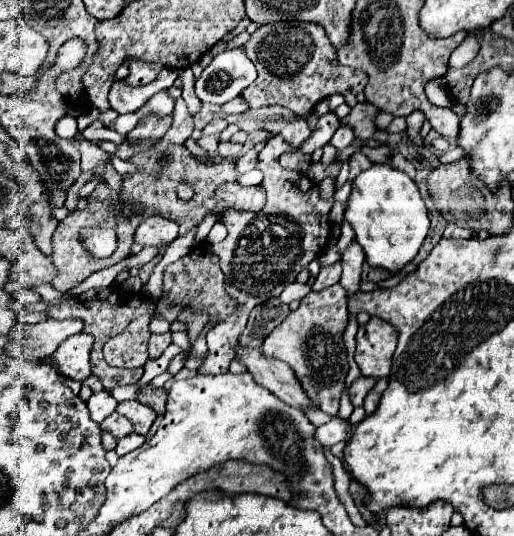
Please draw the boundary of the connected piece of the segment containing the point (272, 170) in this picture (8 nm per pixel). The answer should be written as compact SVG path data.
M276 134L258 154L258 168L264 172L262 186L268 194L266 206L260 212L226 210L222 214L228 236L220 244L214 244L212 250L216 256L220 256L220 266L226 274L226 292L238 300L238 310L208 332L208 356L196 370L198 374L224 374L228 370L232 358L236 356L234 348L238 344L240 332L248 322L250 310L256 304L276 298L286 284L294 282L298 272L306 268L316 254L322 254L330 238L328 212L334 200L320 202L316 182L312 182L304 174L280 168L278 156L282 152L290 152L290 146L284 142L282 136Z

